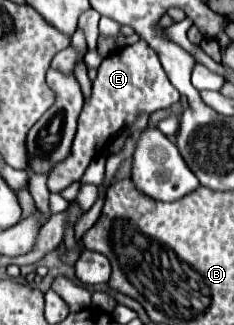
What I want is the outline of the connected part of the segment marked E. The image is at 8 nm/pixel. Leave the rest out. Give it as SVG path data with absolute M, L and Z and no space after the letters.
M139 39L131 47L123 47L111 53L97 69L97 79L93 83L89 99L83 103L83 111L79 115L77 133L71 145L71 153L47 175L47 189L49 193L59 193L67 185L81 179L87 165L107 147L107 141L123 129L123 125L135 121L135 117L145 111L153 113L159 109L167 109L179 101L179 91L167 79L157 53L149 47L147 41Z

